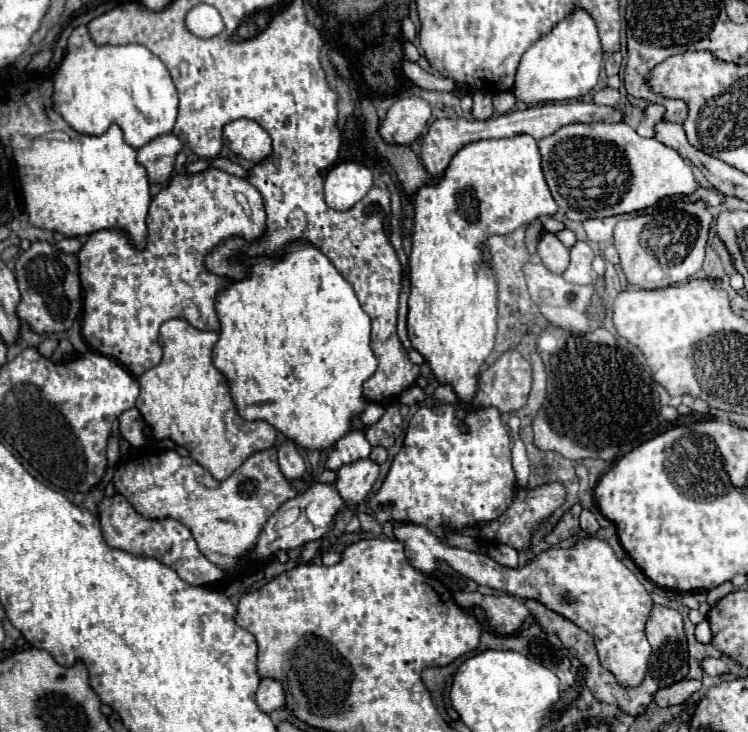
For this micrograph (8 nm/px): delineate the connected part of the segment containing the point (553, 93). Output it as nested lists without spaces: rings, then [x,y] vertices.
[[[577,8],[549,34],[541,36],[535,44],[531,44],[531,48],[521,56],[513,94],[525,104],[579,100],[597,84],[601,62],[603,52],[595,20],[585,10]]]

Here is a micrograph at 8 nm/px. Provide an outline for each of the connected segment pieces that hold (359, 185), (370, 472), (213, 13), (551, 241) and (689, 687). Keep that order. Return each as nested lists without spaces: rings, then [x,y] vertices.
[[[359,162],[335,164],[325,174],[325,202],[333,210],[349,210],[373,186],[373,174]]]
[[[365,458],[345,464],[337,472],[335,486],[341,498],[347,502],[347,506],[357,506],[359,502],[363,502],[363,498],[375,484],[377,476],[379,476],[379,464],[373,462],[371,458]]]
[[[197,4],[195,8],[191,8],[185,22],[187,28],[199,38],[213,38],[223,30],[221,14],[209,4]]]
[[[549,232],[543,234],[537,246],[537,254],[541,256],[541,262],[545,264],[545,268],[551,270],[553,274],[563,274],[565,268],[569,266],[569,250],[555,234],[549,234]]]
[[[683,680],[683,682],[675,682],[663,690],[655,692],[655,702],[665,708],[665,706],[673,706],[673,704],[683,704],[691,698],[693,692],[697,692],[701,688],[699,680]]]

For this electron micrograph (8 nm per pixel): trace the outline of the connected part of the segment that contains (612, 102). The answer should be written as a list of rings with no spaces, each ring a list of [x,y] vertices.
[[[603,88],[599,92],[595,92],[595,104],[601,104],[601,106],[617,106],[619,104],[619,90],[613,90],[613,88]]]

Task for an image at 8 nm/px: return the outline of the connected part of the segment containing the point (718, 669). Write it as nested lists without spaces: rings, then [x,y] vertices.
[[[703,658],[701,660],[701,670],[709,676],[721,676],[727,672],[727,664],[719,658]]]

